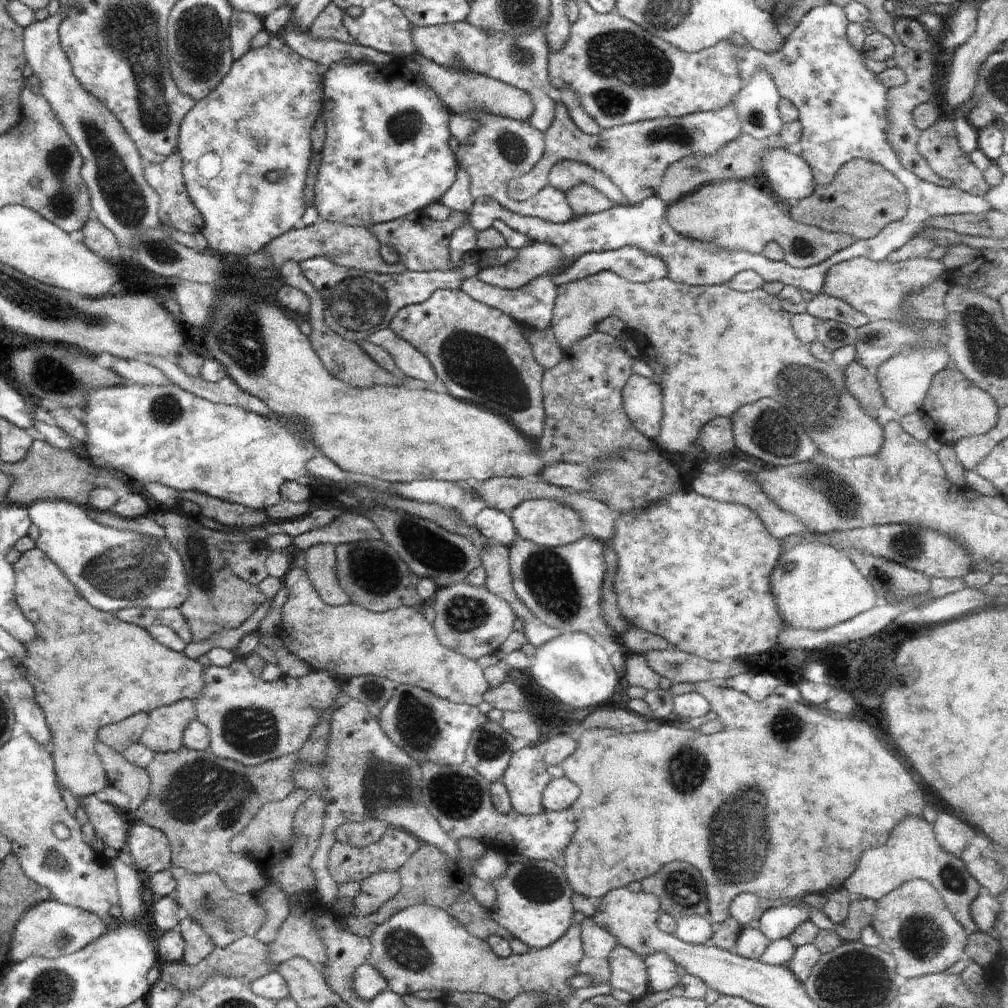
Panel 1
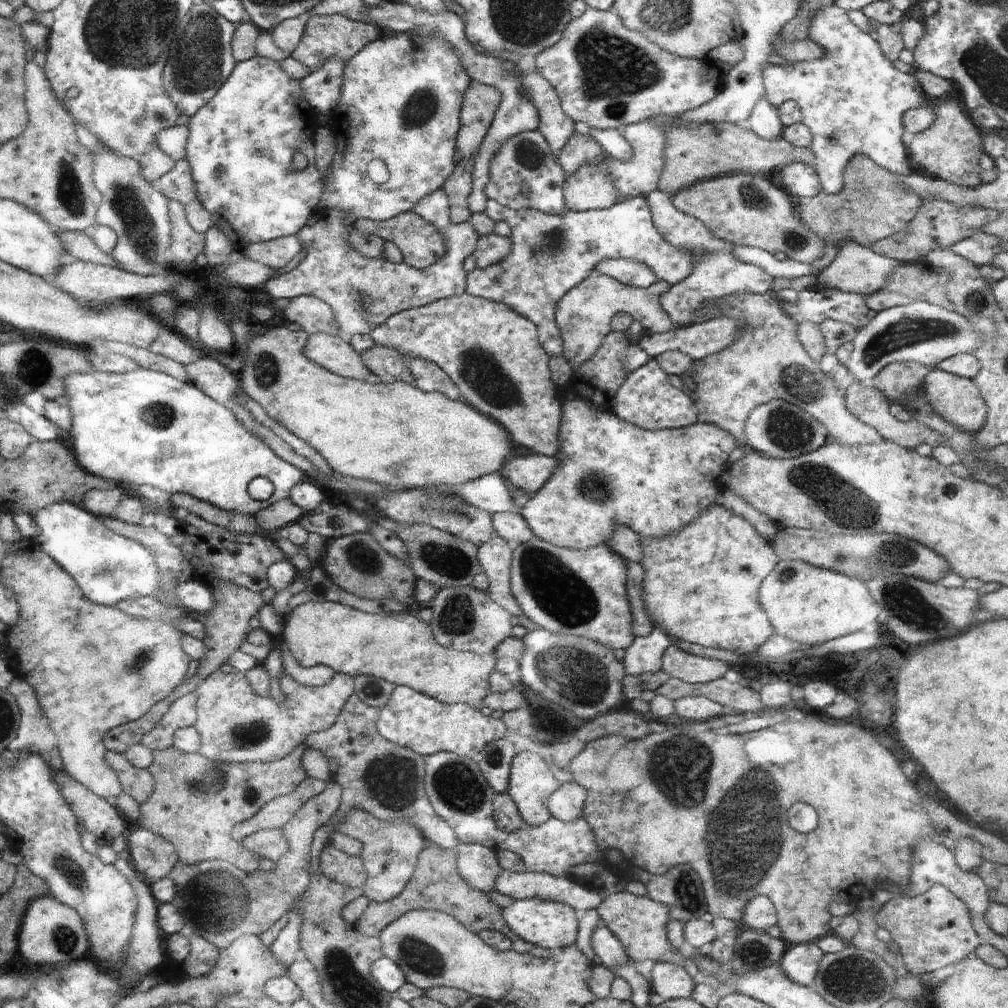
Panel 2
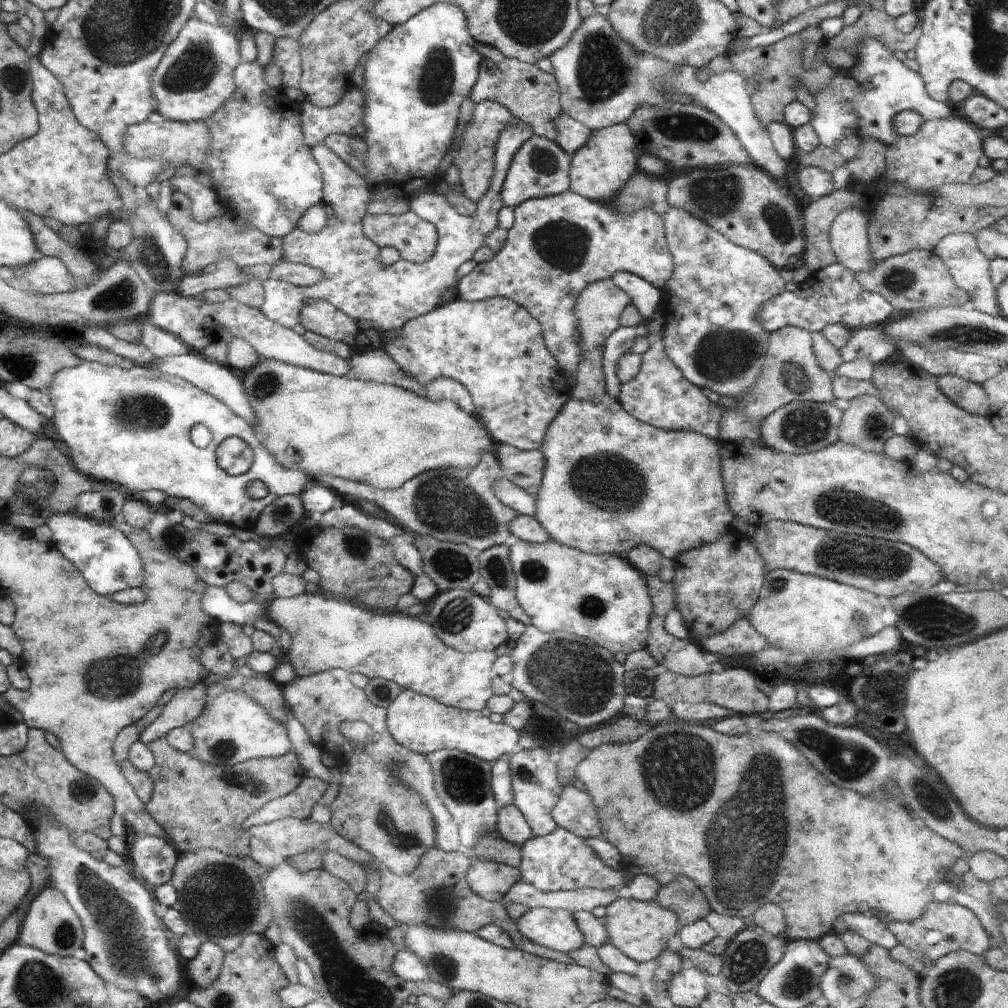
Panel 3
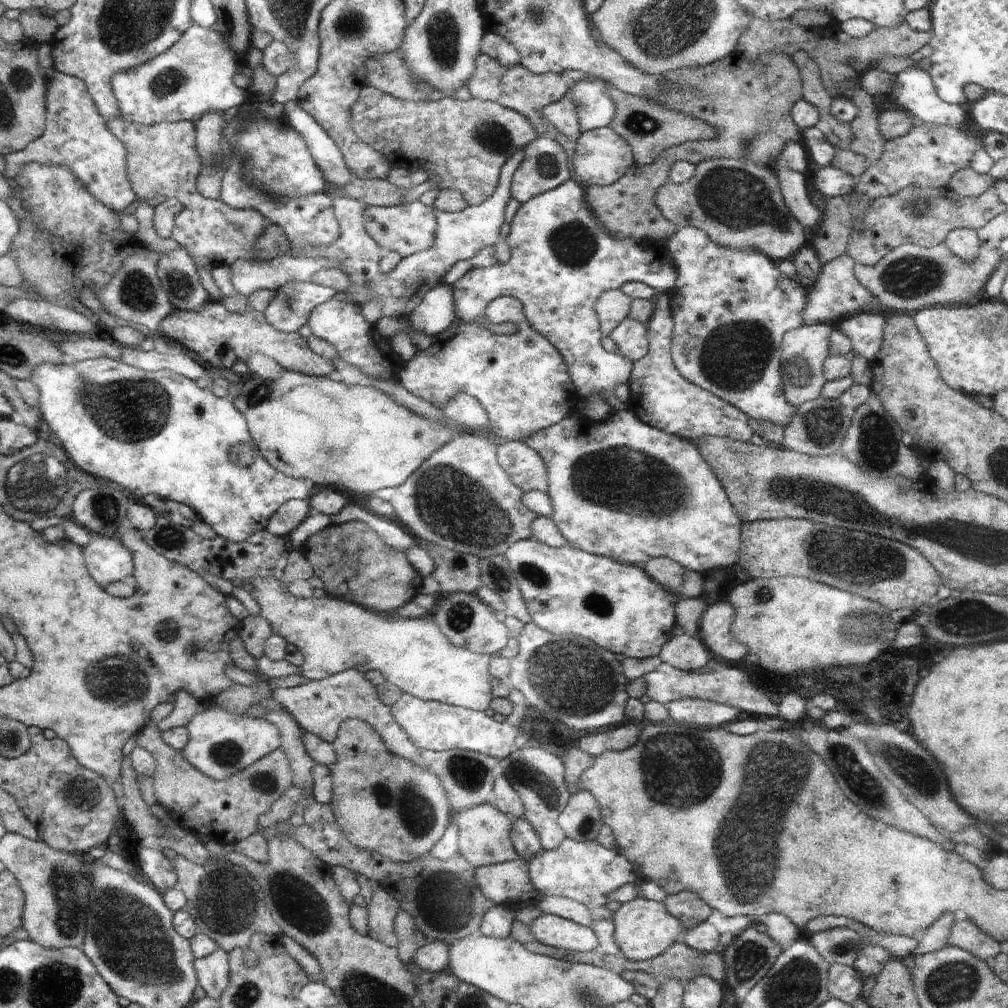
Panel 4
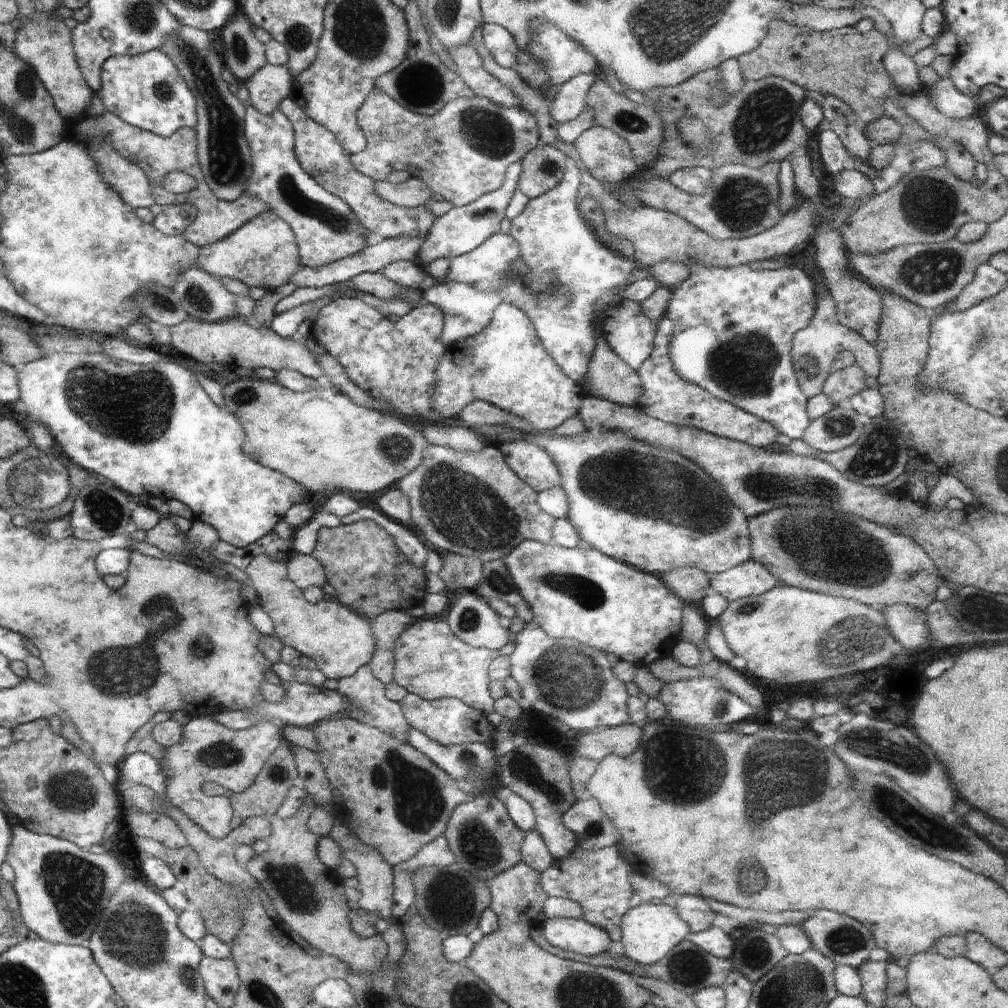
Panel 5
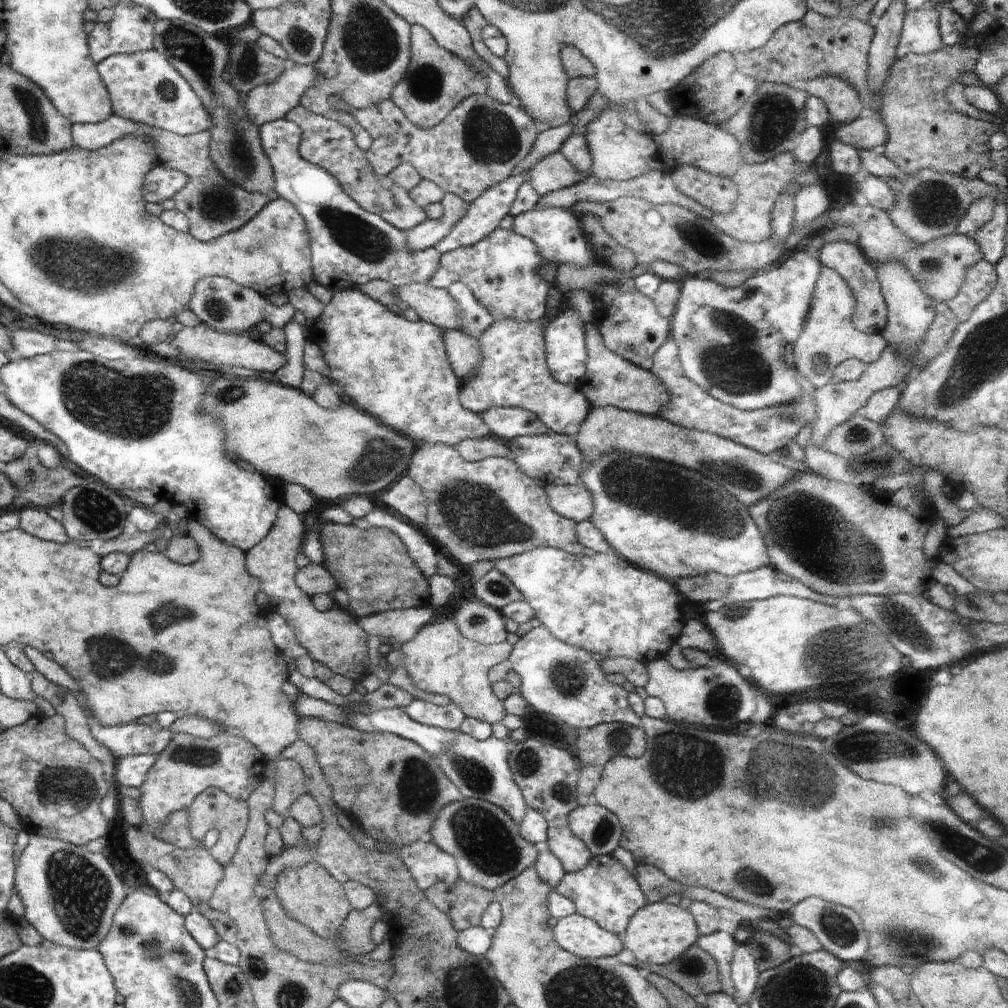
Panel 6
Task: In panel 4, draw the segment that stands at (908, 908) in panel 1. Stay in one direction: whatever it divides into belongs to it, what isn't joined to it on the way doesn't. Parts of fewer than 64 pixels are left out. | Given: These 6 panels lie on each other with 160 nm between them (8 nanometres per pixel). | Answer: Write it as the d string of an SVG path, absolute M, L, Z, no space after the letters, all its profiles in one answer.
M961 919L954 922L949 945L967 950L981 961L1000 954L999 942L982 932L972 921Z

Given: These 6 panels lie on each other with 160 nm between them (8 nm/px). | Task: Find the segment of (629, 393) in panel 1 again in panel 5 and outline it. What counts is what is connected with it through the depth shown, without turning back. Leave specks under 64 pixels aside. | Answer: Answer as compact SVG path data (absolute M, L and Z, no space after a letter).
M664 316L655 323L657 333L653 343L653 355L641 365L641 368L636 370L642 382L642 393L635 405L640 412L665 423L678 427L696 428L708 434L730 438L755 448L768 448L776 441L778 430L772 428L772 424L766 424L764 420L759 420L756 416L733 406L730 402L719 400L712 393L682 378L674 368L672 360L674 322L668 316Z

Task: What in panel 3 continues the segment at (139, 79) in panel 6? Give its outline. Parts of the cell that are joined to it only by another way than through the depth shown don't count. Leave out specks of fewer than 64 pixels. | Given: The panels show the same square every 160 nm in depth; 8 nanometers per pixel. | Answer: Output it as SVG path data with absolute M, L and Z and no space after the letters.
M196 15L192 16L180 29L180 34L166 50L164 58L153 72L150 92L155 104L154 117L183 123L208 120L218 107L235 94L233 76L238 64L243 62L240 48L239 34L233 29L222 23L209 23Z

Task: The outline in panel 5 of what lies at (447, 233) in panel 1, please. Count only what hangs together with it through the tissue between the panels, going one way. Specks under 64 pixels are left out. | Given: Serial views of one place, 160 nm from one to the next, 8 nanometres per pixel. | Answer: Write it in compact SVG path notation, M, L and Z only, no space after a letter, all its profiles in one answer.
M287 97L278 104L283 116L290 121L294 131L294 152L300 161L301 167L310 176L317 180L322 188L325 188L336 197L340 197L345 204L356 214L356 220L362 224L364 230L382 236L384 239L400 238L400 236L429 236L437 217L430 210L430 204L408 208L396 206L382 200L377 192L374 192L374 181L364 176L354 168L351 154L342 148L342 144L336 140L334 133L328 132L324 126L317 124L306 113L305 110Z

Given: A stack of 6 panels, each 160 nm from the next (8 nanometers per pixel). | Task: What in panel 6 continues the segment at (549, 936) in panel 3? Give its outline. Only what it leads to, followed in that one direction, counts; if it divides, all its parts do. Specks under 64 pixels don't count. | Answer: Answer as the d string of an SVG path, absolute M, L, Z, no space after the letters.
M574 913L566 919L553 921L557 943L568 952L583 959L614 957L620 952L620 940L616 934L603 929L595 920Z

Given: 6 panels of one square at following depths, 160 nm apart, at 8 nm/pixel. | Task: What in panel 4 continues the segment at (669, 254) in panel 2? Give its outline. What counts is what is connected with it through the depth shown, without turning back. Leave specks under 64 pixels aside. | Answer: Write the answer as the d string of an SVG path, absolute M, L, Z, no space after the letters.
M574 179L553 188L552 191L536 195L522 203L509 224L509 233L504 238L511 250L510 261L481 269L471 268L450 286L453 292L453 308L460 323L478 323L483 318L485 308L498 297L514 297L524 305L529 323L565 359L569 375L577 387L581 398L600 395L614 410L628 411L629 404L622 400L616 388L627 384L632 376L633 362L618 353L610 354L600 346L600 327L596 306L606 291L619 289L629 282L641 282L654 288L658 294L672 291L677 286L680 270L669 256L667 247L654 240L634 240L633 238L612 236L594 216L585 199L585 188Z

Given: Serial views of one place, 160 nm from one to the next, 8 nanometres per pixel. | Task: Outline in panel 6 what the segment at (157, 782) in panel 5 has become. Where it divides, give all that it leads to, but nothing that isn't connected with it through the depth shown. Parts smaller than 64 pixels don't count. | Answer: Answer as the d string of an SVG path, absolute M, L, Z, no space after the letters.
M132 755L116 761L115 780L118 786L141 788L149 770L154 766L157 755Z

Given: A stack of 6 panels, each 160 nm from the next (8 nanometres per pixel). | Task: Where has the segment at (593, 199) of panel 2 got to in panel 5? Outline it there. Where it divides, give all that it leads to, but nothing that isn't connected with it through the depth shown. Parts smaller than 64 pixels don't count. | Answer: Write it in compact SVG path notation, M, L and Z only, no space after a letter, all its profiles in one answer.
M605 127L588 128L574 143L582 163L591 176L603 185L630 180L638 168L624 138Z

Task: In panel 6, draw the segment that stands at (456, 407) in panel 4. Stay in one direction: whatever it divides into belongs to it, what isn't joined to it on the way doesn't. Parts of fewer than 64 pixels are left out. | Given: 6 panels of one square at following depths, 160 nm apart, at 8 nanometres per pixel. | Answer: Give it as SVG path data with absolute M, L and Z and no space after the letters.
M492 407L480 416L492 434L507 443L522 435L541 435L551 431L533 412L518 407Z

